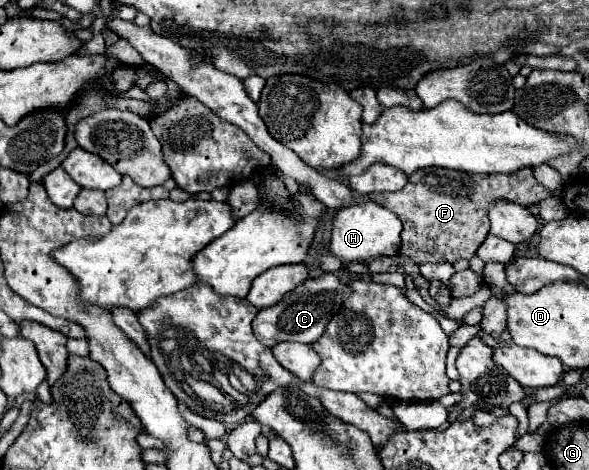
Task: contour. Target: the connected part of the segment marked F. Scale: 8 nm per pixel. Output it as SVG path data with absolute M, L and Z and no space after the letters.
M429 167L429 169L419 169L417 173L413 173L405 189L397 193L373 193L369 197L371 201L375 201L377 205L383 205L385 209L393 211L401 219L403 223L401 249L399 249L401 257L407 257L415 265L421 265L421 263L451 263L453 265L459 259L471 259L475 251L479 249L479 245L485 241L489 233L487 211L489 211L491 201L501 199L501 201L523 205L523 207L531 207L551 195L555 193L535 181L531 167L519 169L515 173L491 173L491 175L469 175L469 173L453 171L453 169Z

